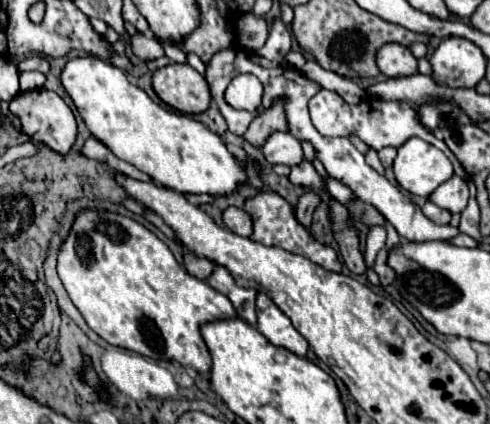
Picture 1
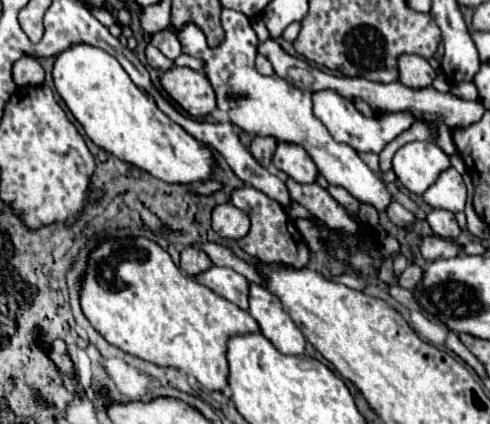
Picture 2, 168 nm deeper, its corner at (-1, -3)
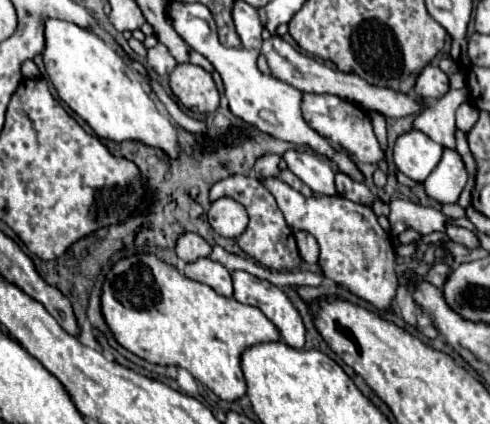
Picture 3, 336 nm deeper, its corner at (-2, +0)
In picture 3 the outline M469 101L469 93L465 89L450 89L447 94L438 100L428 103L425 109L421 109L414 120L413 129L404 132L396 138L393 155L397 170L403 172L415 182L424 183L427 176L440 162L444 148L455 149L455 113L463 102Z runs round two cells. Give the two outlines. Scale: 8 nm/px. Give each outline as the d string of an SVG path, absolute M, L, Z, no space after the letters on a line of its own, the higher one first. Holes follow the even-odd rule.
M450 89L442 98L421 109L414 120L413 129L422 131L443 148L455 149L455 113L466 101L469 101L469 93L465 89Z
M418 129L400 134L395 143L393 155L397 170L423 184L440 162L443 146Z

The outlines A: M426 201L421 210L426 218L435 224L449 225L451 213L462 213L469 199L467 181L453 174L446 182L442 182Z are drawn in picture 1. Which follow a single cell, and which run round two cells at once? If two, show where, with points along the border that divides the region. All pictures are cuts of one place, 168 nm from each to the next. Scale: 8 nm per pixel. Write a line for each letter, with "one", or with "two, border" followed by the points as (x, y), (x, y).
A: two, border (428, 199), (439, 206), (450, 213)

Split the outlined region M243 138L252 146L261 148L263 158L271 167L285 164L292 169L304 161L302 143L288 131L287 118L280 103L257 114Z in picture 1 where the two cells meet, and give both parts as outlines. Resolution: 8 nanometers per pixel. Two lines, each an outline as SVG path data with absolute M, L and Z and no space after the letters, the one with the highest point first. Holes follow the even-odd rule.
M280 103L272 104L268 110L257 114L257 118L253 119L245 131L243 138L252 146L262 148L267 138L274 132L288 131L288 123L284 109Z
M290 131L274 132L267 138L261 150L263 158L271 167L285 164L292 169L304 161L302 143Z

